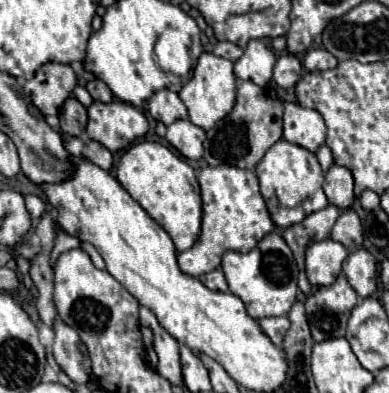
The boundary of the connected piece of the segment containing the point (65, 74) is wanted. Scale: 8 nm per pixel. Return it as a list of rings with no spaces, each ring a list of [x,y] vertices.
[[[49,62],[49,64],[43,64],[35,72],[35,76],[25,82],[23,92],[47,116],[47,114],[59,112],[63,102],[71,96],[75,84],[77,84],[77,78],[71,66]]]

